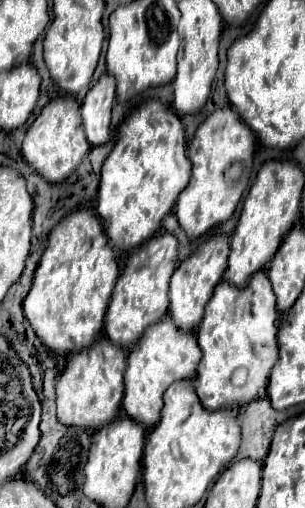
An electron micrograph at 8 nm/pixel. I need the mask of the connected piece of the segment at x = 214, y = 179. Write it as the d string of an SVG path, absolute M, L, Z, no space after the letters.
M231 107L211 113L199 125L187 149L187 155L193 163L191 181L181 191L175 205L179 225L191 241L199 239L213 227L231 219L249 183L253 171L253 153L255 153L253 131L237 117L237 111L233 111Z

